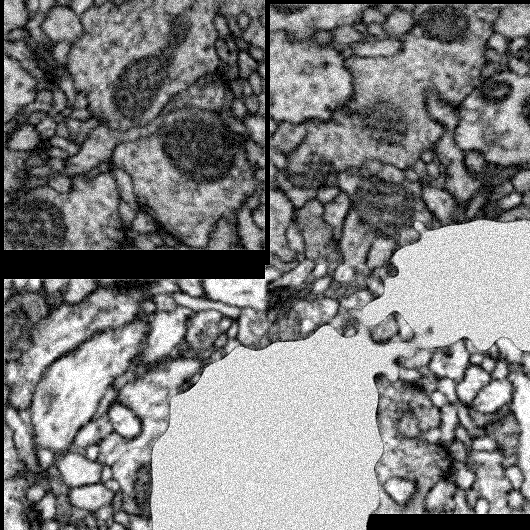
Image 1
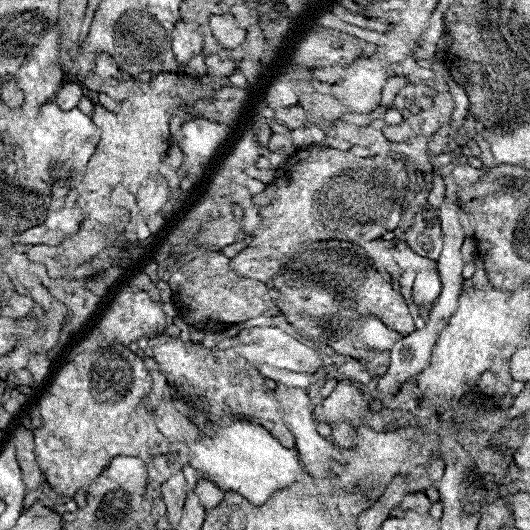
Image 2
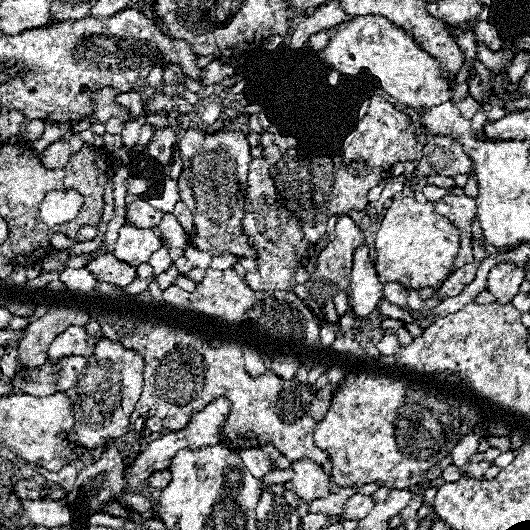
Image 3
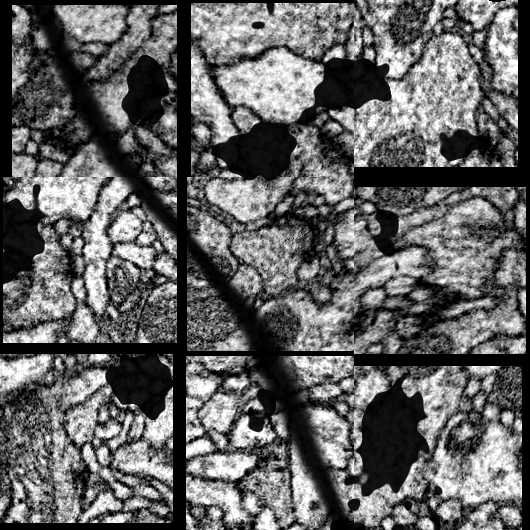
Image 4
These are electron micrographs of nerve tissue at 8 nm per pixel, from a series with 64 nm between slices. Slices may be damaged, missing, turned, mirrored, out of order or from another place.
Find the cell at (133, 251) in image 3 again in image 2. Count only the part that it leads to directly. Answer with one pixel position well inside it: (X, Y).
(327, 107)

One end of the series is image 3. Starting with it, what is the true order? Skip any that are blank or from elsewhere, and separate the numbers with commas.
3, 1, 4, 2

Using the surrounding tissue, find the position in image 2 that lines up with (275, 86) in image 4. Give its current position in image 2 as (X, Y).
(262, 466)

